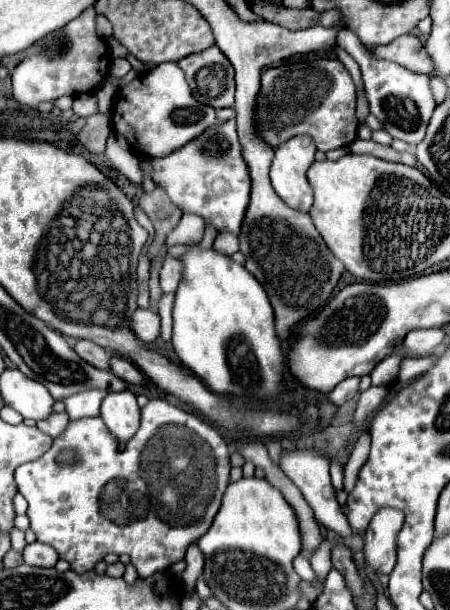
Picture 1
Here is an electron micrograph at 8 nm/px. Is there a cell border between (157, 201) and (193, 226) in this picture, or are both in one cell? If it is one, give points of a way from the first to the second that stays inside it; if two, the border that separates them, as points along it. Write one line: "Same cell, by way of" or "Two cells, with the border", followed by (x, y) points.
Two cells, with the border (166, 249), (168, 234), (170, 234), (170, 232), (172, 232), (172, 230), (174, 230), (176, 226), (178, 226), (180, 220), (182, 219), (183, 213)

